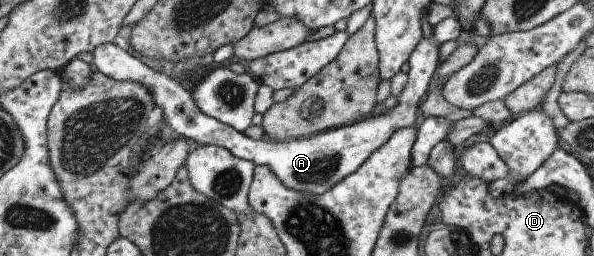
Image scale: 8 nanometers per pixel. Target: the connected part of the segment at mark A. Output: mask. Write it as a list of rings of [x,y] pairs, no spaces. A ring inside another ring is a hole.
[[[446,18],[434,26],[432,37],[424,39],[414,48],[405,67],[408,74],[408,83],[398,96],[398,102],[394,109],[373,113],[368,119],[322,131],[310,137],[302,139],[285,139],[276,141],[264,137],[261,140],[252,140],[246,134],[237,132],[234,128],[208,117],[200,111],[196,105],[190,88],[185,84],[172,80],[166,74],[154,72],[132,56],[129,51],[122,50],[113,43],[99,45],[92,50],[90,60],[99,72],[116,81],[132,80],[143,83],[155,97],[156,106],[163,111],[170,131],[176,136],[184,136],[193,139],[201,145],[215,145],[228,150],[235,158],[252,162],[254,165],[266,166],[276,177],[290,189],[314,195],[322,195],[330,190],[342,178],[353,174],[368,158],[379,150],[392,134],[400,128],[417,126],[420,121],[419,100],[427,93],[429,82],[438,66],[439,47],[443,42],[455,40],[460,34],[461,25],[456,18]]]

